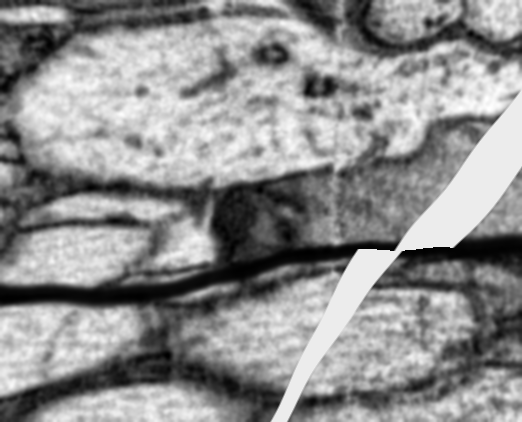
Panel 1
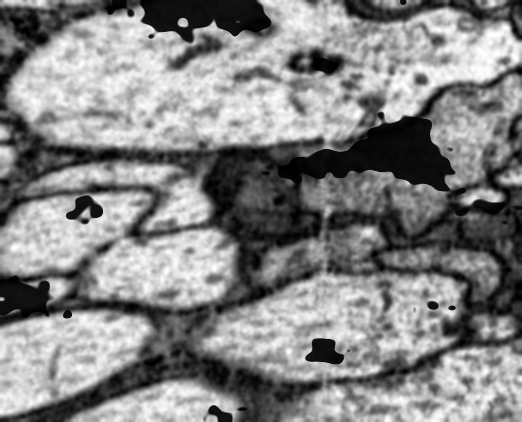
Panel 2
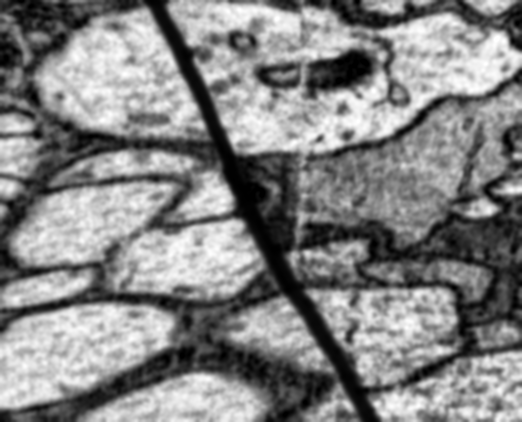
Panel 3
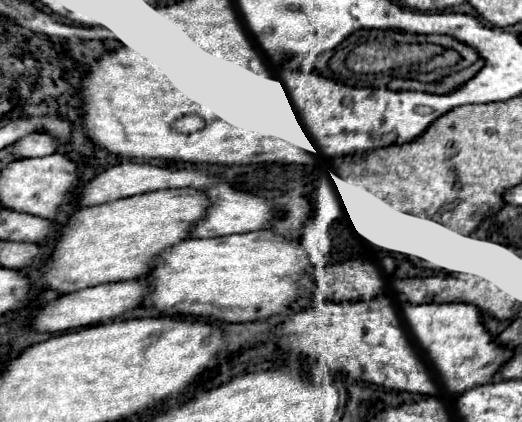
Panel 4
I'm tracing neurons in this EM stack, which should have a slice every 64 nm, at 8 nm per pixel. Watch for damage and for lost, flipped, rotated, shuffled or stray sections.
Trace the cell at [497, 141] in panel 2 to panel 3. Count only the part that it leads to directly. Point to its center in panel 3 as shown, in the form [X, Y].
[408, 183]

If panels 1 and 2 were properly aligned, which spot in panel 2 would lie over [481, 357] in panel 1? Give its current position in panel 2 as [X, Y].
[450, 339]

